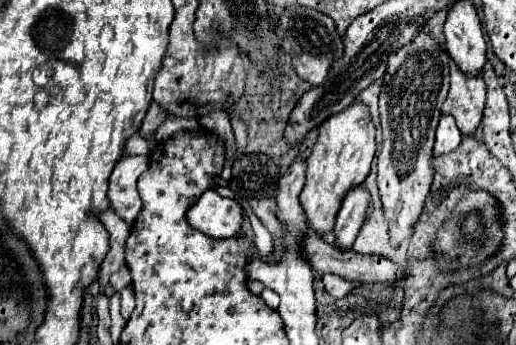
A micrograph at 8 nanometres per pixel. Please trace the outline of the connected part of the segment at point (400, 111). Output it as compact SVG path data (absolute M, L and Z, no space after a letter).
M425 27L417 31L417 37L413 43L397 49L393 57L389 57L389 69L385 71L383 77L383 87L379 95L379 115L381 115L381 129L383 129L383 149L379 155L379 175L377 175L377 185L381 191L381 201L383 201L383 213L389 219L389 235L391 235L391 245L399 247L401 241L409 239L413 235L413 227L423 211L425 197L429 193L431 181L433 181L433 143L435 143L435 129L437 121L441 117L441 105L447 99L449 91L449 57L443 51L439 43L433 41L433 37L427 35Z

